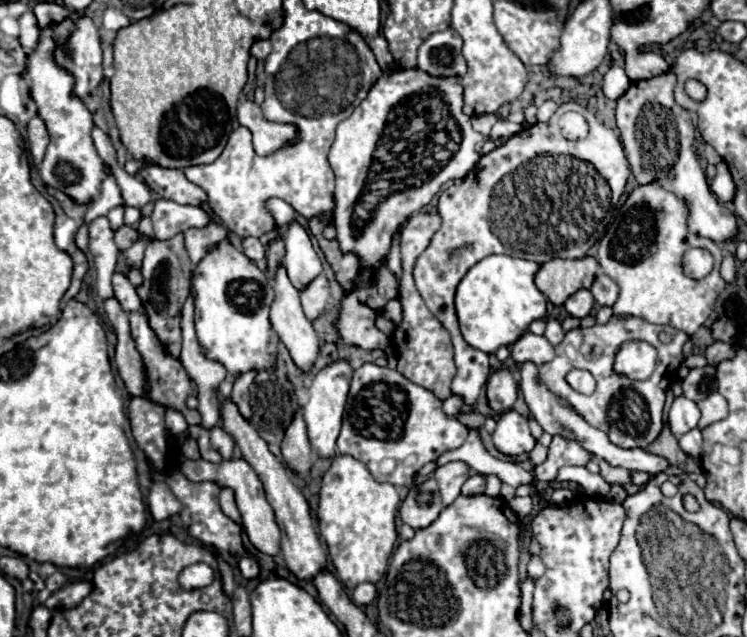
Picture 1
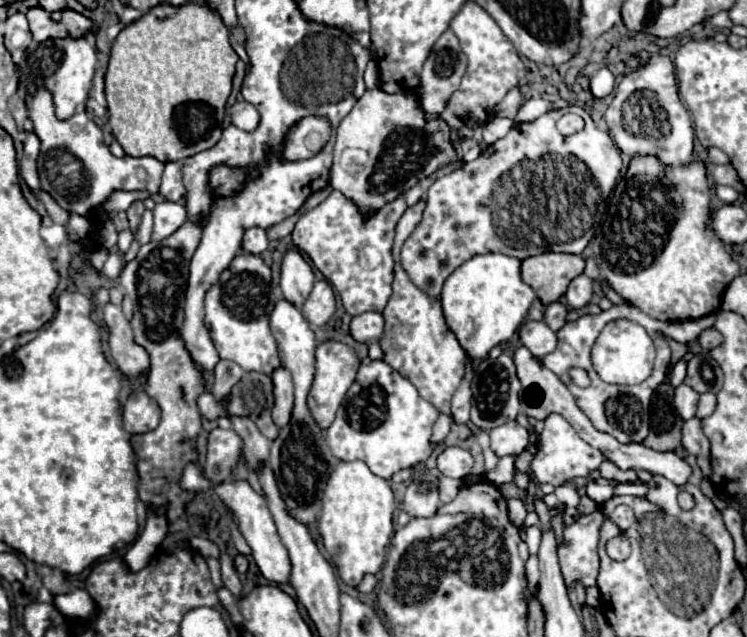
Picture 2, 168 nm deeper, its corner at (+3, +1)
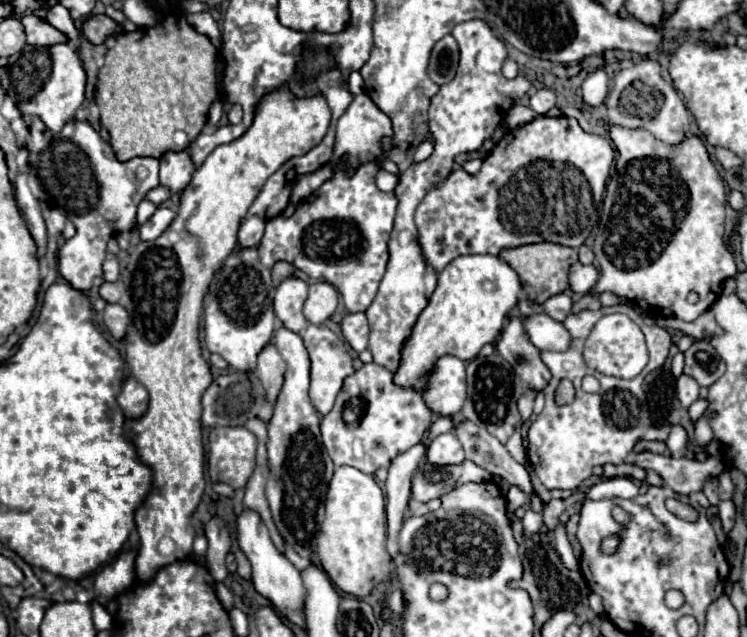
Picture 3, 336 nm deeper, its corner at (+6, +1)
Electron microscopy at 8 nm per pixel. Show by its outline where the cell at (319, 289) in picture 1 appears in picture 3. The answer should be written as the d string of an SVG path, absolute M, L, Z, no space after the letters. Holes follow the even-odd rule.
M316 282L308 290L308 298L304 302L304 316L310 324L324 324L336 310L338 292L328 282Z

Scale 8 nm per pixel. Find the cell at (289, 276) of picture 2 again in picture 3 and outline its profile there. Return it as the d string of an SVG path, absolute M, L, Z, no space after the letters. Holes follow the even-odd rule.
M296 276L284 278L282 284L276 288L274 312L278 320L292 332L300 332L308 324L302 314L306 296L308 296L308 284Z

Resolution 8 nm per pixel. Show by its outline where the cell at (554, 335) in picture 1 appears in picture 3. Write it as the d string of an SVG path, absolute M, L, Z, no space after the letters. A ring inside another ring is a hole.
M556 294L552 298L548 298L544 304L542 304L544 312L554 318L556 322L562 322L568 314L570 314L570 308L572 308L572 298L568 294Z

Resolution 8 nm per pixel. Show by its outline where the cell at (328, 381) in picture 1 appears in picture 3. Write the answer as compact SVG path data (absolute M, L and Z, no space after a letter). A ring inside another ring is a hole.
M310 324L308 330L304 332L302 340L310 352L310 362L312 362L312 366L310 366L310 400L312 400L312 406L324 416L332 410L334 400L336 400L338 392L342 390L344 378L354 374L352 356L348 354L346 342L340 340L332 330L328 330L324 326L312 326Z

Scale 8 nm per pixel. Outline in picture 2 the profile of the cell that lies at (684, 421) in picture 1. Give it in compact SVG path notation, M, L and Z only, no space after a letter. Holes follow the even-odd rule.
M681 384L675 390L675 408L679 410L679 414L681 414L683 420L689 420L689 418L695 416L697 402L699 402L699 394L691 386Z

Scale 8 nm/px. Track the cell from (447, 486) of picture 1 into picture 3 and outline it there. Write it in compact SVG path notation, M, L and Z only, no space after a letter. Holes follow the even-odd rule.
M448 432L448 434L440 434L430 442L426 458L434 466L460 464L464 462L464 450L460 446L460 440L452 432Z

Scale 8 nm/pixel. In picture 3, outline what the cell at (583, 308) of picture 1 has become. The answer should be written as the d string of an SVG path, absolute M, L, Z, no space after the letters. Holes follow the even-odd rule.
M576 262L570 268L570 290L578 296L588 294L598 282L598 270L594 266L584 266L580 262Z

